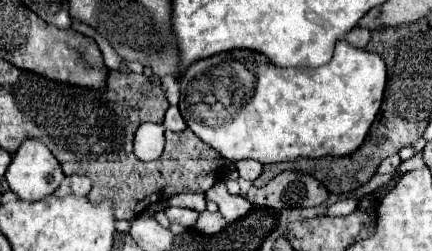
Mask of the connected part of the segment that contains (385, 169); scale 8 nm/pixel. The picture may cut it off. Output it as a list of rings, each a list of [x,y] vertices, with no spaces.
[[[394,154],[394,156],[388,156],[386,160],[382,160],[382,164],[378,166],[378,174],[388,174],[388,172],[396,172],[396,168],[400,166],[400,156]]]

